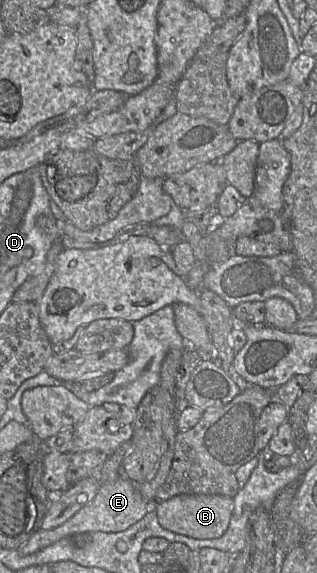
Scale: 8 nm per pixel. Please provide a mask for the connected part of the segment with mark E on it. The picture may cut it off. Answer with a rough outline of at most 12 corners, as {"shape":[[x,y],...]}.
{"shape":[[130,479],[101,483],[62,525],[39,529],[18,550],[29,555],[86,532],[121,532],[149,504]]}

